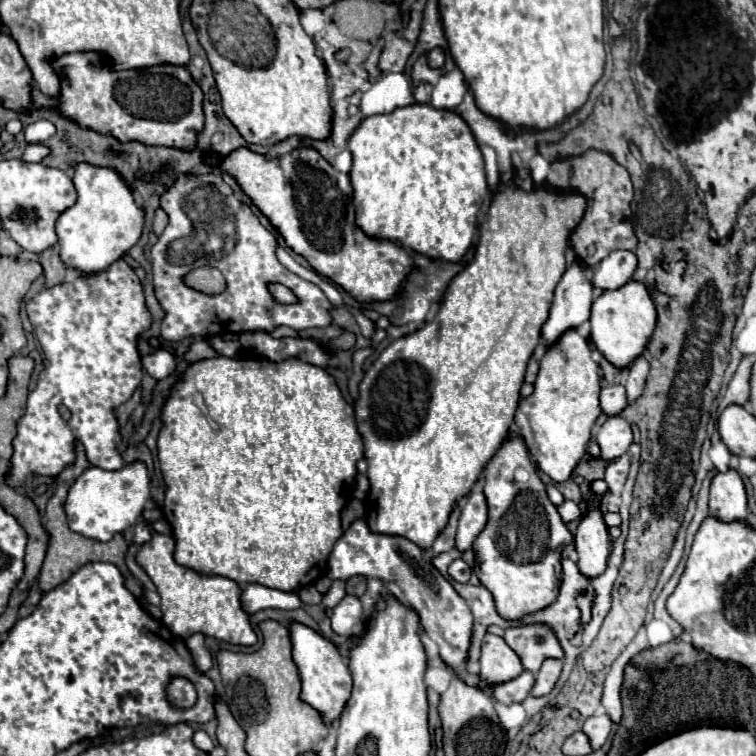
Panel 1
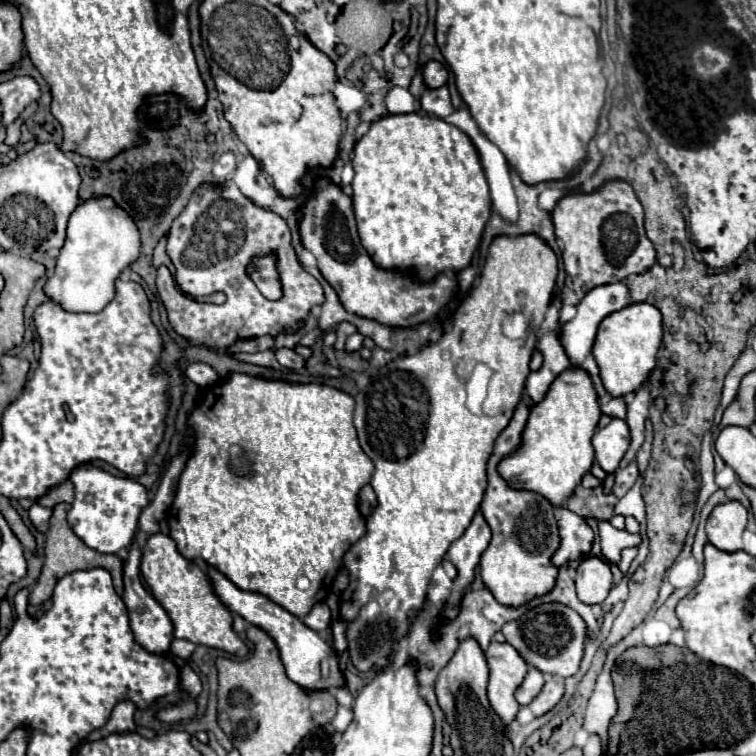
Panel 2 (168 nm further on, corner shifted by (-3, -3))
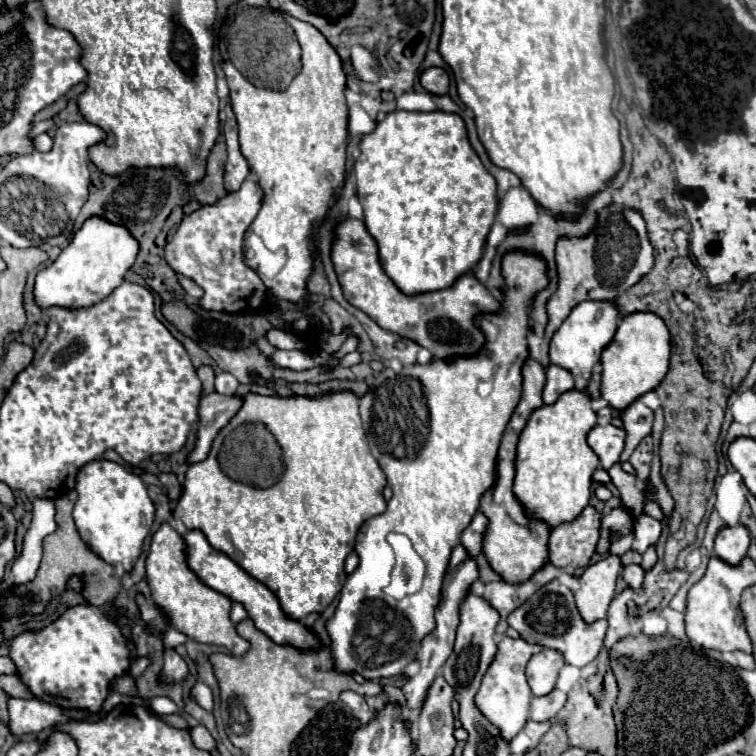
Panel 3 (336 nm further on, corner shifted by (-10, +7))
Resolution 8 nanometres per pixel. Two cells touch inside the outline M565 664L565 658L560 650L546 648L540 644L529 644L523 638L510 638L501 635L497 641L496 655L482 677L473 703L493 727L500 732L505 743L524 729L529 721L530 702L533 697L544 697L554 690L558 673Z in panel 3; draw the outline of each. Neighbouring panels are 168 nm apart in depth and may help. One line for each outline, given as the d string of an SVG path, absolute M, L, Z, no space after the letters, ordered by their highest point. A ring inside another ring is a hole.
M501 635L497 641L496 655L493 656L492 663L489 664L482 677L476 696L473 696L473 703L477 711L480 711L481 715L484 715L485 719L497 728L505 743L510 743L510 740L521 732L524 725L530 720L529 709L533 692L525 674L526 667L529 658L542 649L540 644L529 644L521 637L515 640L510 636Z
M546 648L529 658L526 677L533 692L533 697L544 697L554 690L558 673L565 664L560 650Z

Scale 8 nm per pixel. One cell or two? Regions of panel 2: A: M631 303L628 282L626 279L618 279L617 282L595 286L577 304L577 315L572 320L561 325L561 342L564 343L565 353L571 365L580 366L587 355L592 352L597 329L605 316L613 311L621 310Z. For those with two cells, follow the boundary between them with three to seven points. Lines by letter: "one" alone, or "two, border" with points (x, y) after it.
A: one

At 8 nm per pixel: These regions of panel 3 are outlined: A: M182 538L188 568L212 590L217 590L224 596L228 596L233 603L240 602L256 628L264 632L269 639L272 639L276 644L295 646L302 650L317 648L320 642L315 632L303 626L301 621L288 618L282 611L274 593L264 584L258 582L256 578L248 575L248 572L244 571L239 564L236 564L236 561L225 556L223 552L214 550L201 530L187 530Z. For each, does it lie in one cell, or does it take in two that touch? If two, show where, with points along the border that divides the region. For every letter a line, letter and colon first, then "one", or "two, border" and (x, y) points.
A: one

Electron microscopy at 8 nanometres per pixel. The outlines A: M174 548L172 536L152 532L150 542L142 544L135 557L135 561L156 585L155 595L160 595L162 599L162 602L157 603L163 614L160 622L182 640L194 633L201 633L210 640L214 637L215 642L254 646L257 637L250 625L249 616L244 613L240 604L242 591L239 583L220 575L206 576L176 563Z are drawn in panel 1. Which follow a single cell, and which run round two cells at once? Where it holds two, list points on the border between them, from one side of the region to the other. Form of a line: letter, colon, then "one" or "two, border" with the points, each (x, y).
A: one

